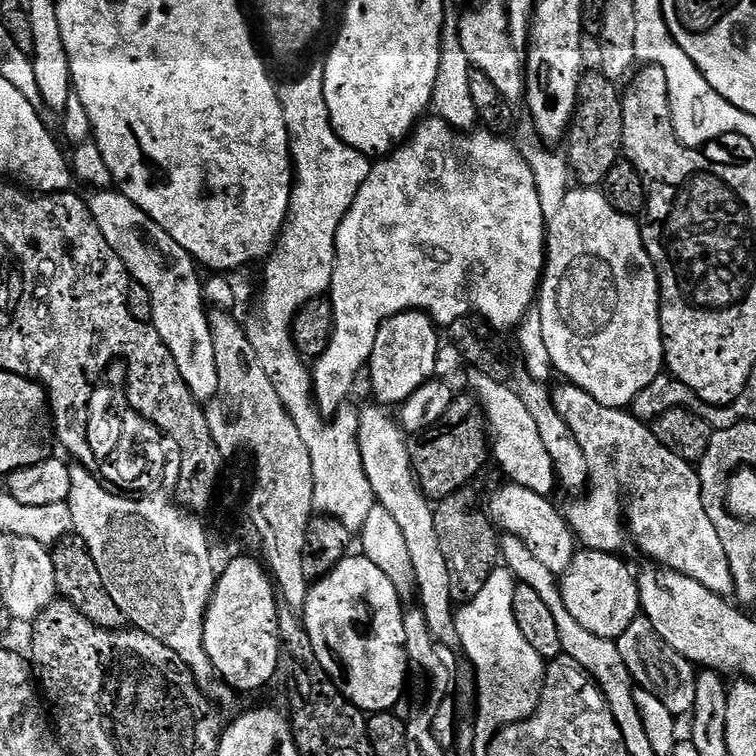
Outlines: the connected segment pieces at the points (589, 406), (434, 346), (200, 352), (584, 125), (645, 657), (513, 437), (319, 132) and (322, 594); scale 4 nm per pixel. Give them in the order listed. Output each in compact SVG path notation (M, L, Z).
M561 383L560 389L552 392L552 405L562 416L562 422L576 437L578 446L586 456L588 463L588 479L590 487L584 504L572 504L566 508L566 519L577 541L590 552L619 553L624 544L624 492L628 500L628 528L640 547L644 556L649 556L653 565L669 568L686 578L694 578L694 582L702 582L706 590L725 598L733 595L732 575L726 552L722 548L721 539L702 506L702 488L699 485L699 474L689 461L678 458L678 454L670 454L662 442L652 433L645 421L632 415L631 411L622 408L602 406L586 390L577 384Z
M403 312L397 316L391 316L383 326L380 327L378 338L374 338L374 350L370 354L366 365L366 377L372 383L372 392L377 396L379 403L384 406L404 405L415 391L423 384L431 381L437 374L436 363L440 360L440 336L437 325L425 312Z
M96 190L91 195L92 200L87 201L87 206L92 212L92 221L98 226L98 230L102 230L102 238L106 238L106 242L110 242L114 254L118 254L118 258L122 258L129 277L150 294L152 303L150 324L156 328L162 342L169 347L174 356L182 382L189 387L190 393L196 400L201 402L211 400L218 386L218 368L214 362L210 318L206 312L204 314L206 301L202 280L196 277L197 261L193 260L192 255L182 246L178 246L178 242L174 242L174 238L170 238L170 234L166 234L166 230L162 230L162 226L158 226L158 222L151 220L141 208L134 206L134 202L130 202L130 198L120 195L119 191Z
M598 70L585 71L580 79L580 99L570 133L566 138L566 159L577 185L599 189L606 174L622 160L622 92Z
M642 614L636 617L630 626L626 626L626 634L615 640L622 654L622 662L626 662L626 670L630 670L633 681L641 689L654 694L662 705L666 706L676 718L691 713L696 697L697 669L685 656L678 654L654 630L654 626Z
M473 370L468 374L468 384L473 388L469 389L484 407L484 417L488 420L490 452L494 462L496 460L511 483L522 486L526 490L534 490L534 494L551 497L552 491L558 488L556 469L552 467L550 454L546 454L546 446L542 443L542 436L538 434L534 417L518 398L515 387L494 382L493 379L486 378L485 374Z
M316 66L305 74L301 80L279 89L280 105L284 111L284 121L288 127L288 143L292 153L294 169L294 187L292 201L288 207L288 220L280 233L279 241L270 257L263 265L264 293L260 296L260 309L256 316L246 320L246 335L250 346L254 346L254 354L258 354L258 362L262 362L262 370L266 370L266 378L274 382L274 390L278 390L278 398L286 406L292 416L294 426L298 426L298 434L302 434L302 442L310 450L310 462L314 474L313 509L325 516L338 518L342 526L349 530L360 530L366 522L366 516L372 507L377 505L376 495L364 473L362 454L356 441L360 429L360 413L354 407L345 406L331 417L328 425L324 425L321 413L314 403L312 377L310 368L302 359L295 343L292 341L292 322L301 307L310 301L323 297L332 286L332 271L336 265L336 235L342 218L350 210L362 182L370 174L373 161L363 156L358 150L346 146L338 138L330 122L330 110L326 110L326 94L324 93L324 69Z
M349 554L339 560L321 580L309 587L304 603L302 625L309 635L314 653L322 664L322 669L336 683L337 689L354 707L365 714L390 712L397 706L400 695L410 680L408 666L408 643L404 625L405 605L400 605L402 595L386 574L378 570L374 563L363 554Z

